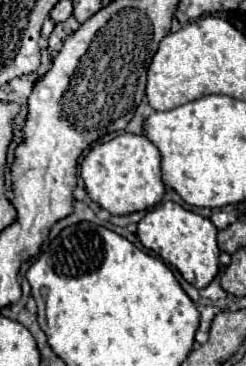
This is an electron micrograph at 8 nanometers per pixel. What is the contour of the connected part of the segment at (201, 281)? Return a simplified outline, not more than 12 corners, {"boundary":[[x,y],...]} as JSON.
{"boundary":[[178,203],[138,223],[140,243],[194,287],[218,273],[218,229]]}

